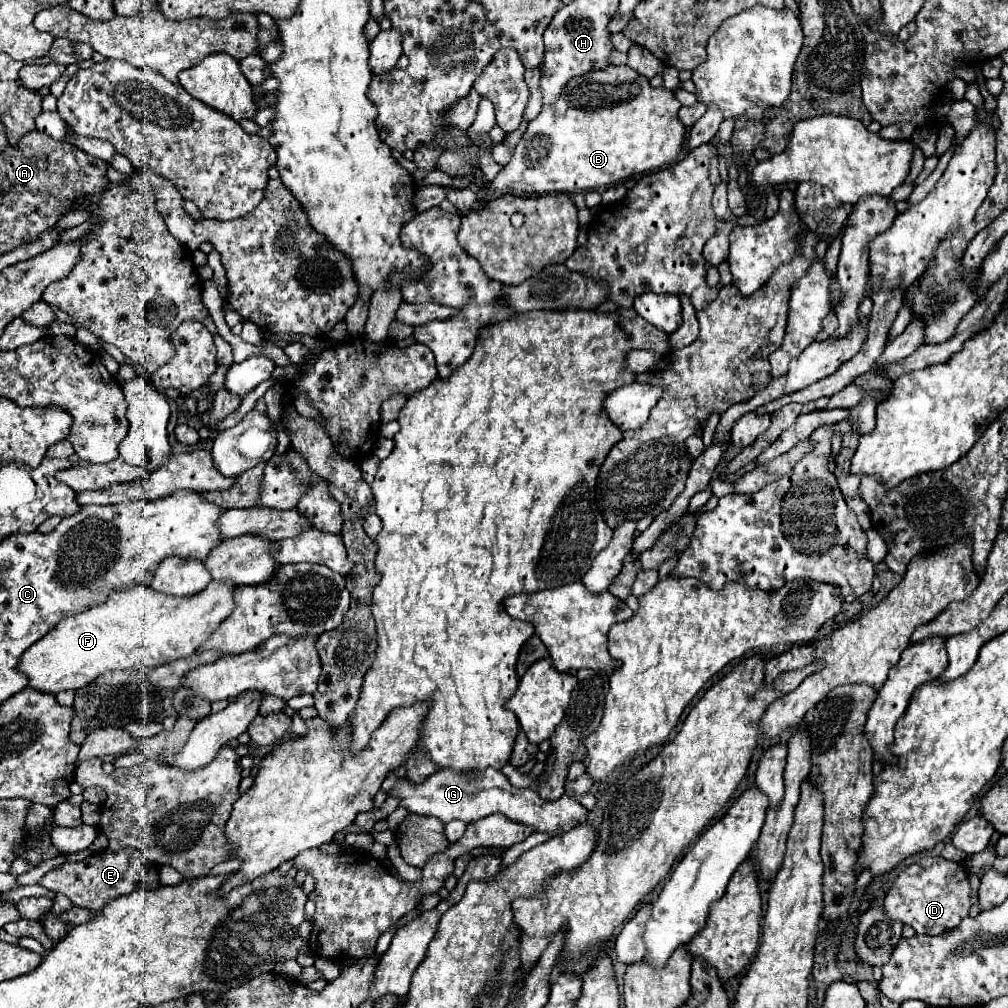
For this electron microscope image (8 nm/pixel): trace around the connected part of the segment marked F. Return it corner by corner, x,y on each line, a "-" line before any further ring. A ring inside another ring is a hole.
212,580
198,596
168,596
154,592
148,584
134,584
124,590
116,590
100,606
94,606
82,614
64,618
42,640
34,642
20,660
22,672
26,672
34,690
58,694
62,690
78,690
100,674
110,670
134,668
144,664
146,668
160,666
196,652
210,632
230,616
234,610
236,584
230,580

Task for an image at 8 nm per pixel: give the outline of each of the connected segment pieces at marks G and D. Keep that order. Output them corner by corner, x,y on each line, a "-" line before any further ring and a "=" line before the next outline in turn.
440,768
432,776
424,780
424,784
410,784
408,780
400,778
398,784
392,790
402,798
402,806
414,814
424,816
436,816
442,822
450,820
462,820
462,822
474,822
478,818
486,818
490,814
504,814
510,820
518,820
522,824
534,826
538,832
548,832
550,836
558,836
562,832
568,832
576,824
580,824
580,818
586,816
586,808
580,806
576,800
572,800
568,794
554,802
544,802
532,788
514,788
510,780
494,768
486,768
482,772
466,772
466,770
450,770
=
924,856
916,864
904,868
884,900
884,912
890,920
908,924
916,934
942,934
956,928
956,924
968,916
970,882
968,872
958,862
948,862
942,856

